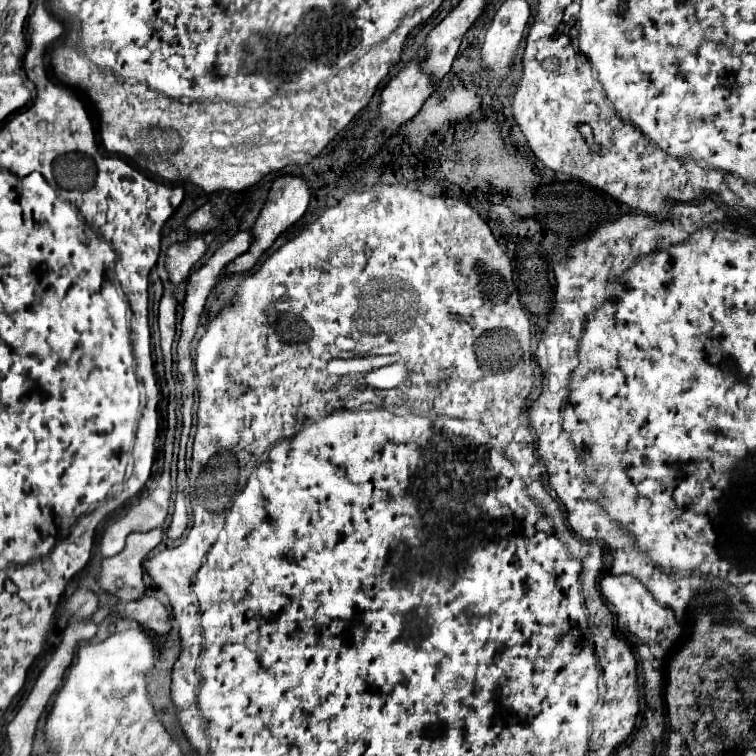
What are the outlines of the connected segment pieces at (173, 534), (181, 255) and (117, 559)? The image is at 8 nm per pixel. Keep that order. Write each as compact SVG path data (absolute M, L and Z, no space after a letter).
M178 488L178 494L176 494L176 500L174 500L174 514L172 514L172 522L166 530L166 536L168 538L180 538L184 534L188 526L188 510L186 510L186 502L184 502L184 494L182 490Z
M202 236L170 246L166 252L166 270L170 274L170 282L178 286L180 282L188 280L192 266L204 256L204 252L206 252L206 242Z
M160 528L142 532L142 534L130 534L120 554L102 560L102 566L96 578L100 584L100 590L116 596L122 602L142 598L146 592L146 586L142 580L144 576L142 562L146 554L160 544L160 540L162 540Z

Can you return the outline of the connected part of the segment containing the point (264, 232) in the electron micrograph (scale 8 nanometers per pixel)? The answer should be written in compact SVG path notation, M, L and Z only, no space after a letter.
M280 176L274 180L270 192L268 192L268 198L266 198L266 204L254 224L254 228L250 230L252 234L252 244L248 248L248 252L244 252L242 256L238 256L234 262L230 262L224 270L226 276L236 276L236 274L242 274L242 272L248 272L258 260L260 256L274 244L274 240L288 228L292 226L294 222L298 222L302 218L302 214L306 212L308 208L308 202L310 202L310 190L308 190L308 184L304 182L304 178L298 178L298 176Z

